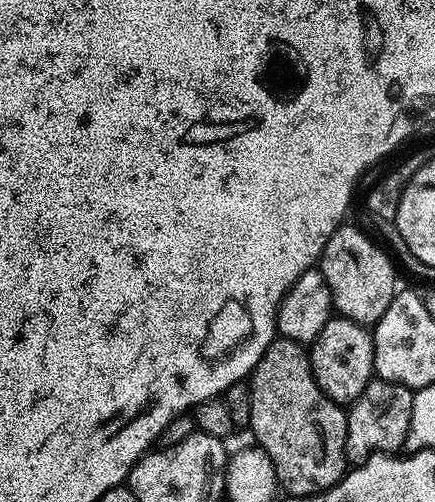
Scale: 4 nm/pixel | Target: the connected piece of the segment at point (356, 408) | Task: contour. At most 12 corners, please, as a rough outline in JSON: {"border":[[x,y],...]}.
{"border":[[372,378],[347,413],[347,459],[407,443],[412,389]]}

